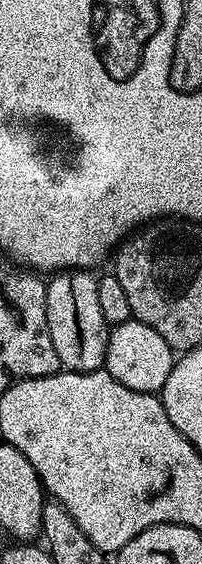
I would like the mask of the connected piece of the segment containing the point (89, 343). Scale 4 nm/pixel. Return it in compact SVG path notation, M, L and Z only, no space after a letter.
M68 270L54 275L47 282L47 327L57 348L57 360L64 371L88 374L104 369L107 360L107 335L109 327L101 316L97 297L97 278L87 270Z

